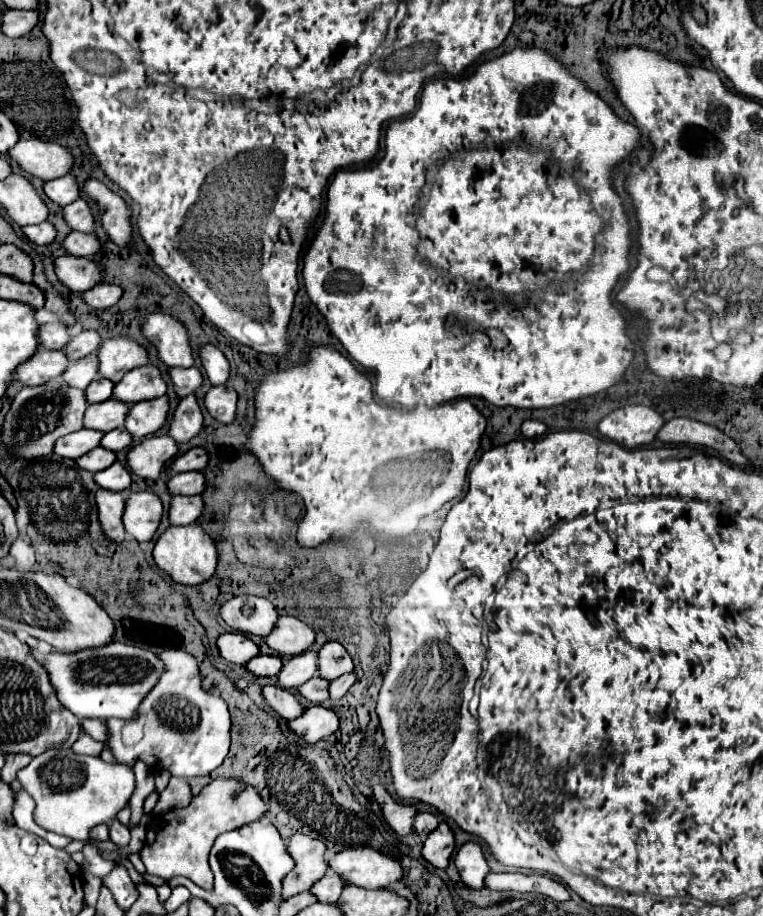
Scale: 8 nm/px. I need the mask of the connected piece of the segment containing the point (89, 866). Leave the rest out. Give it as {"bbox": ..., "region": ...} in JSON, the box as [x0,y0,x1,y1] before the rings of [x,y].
{"bbox":[17,749,135,878],"region":[[[49,749],[31,759],[31,763],[17,773],[17,781],[35,799],[35,819],[39,827],[85,843],[82,850],[85,856],[82,865],[84,873],[103,878],[111,872],[116,864],[99,857],[89,831],[95,825],[109,823],[119,809],[127,807],[135,789],[133,769],[119,763],[105,763],[99,757],[77,755],[71,749]]]}

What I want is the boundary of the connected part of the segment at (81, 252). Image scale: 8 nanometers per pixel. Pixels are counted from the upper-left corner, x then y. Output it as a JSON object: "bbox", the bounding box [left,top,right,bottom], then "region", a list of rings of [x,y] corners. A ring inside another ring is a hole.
{"bbox":[63,231,99,257],"region":[[[71,231],[71,233],[63,239],[63,249],[65,249],[67,255],[91,257],[93,253],[99,251],[99,239],[97,239],[95,233]]]}

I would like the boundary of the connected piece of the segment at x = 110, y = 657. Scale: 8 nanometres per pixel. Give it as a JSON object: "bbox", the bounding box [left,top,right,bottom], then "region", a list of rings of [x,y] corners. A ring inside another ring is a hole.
{"bbox":[31,641,161,719],"region":[[[117,641],[75,653],[39,653],[33,649],[31,655],[47,671],[61,705],[79,719],[131,719],[149,687],[157,683],[157,675],[161,675],[161,661],[155,653]]]}

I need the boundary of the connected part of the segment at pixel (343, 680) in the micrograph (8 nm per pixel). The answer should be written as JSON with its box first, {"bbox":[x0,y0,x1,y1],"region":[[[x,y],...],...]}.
{"bbox":[329,673,355,699],"region":[[[345,673],[345,675],[337,677],[337,679],[333,679],[329,683],[329,697],[331,699],[341,699],[349,691],[349,687],[353,683],[355,683],[355,673]]]}

